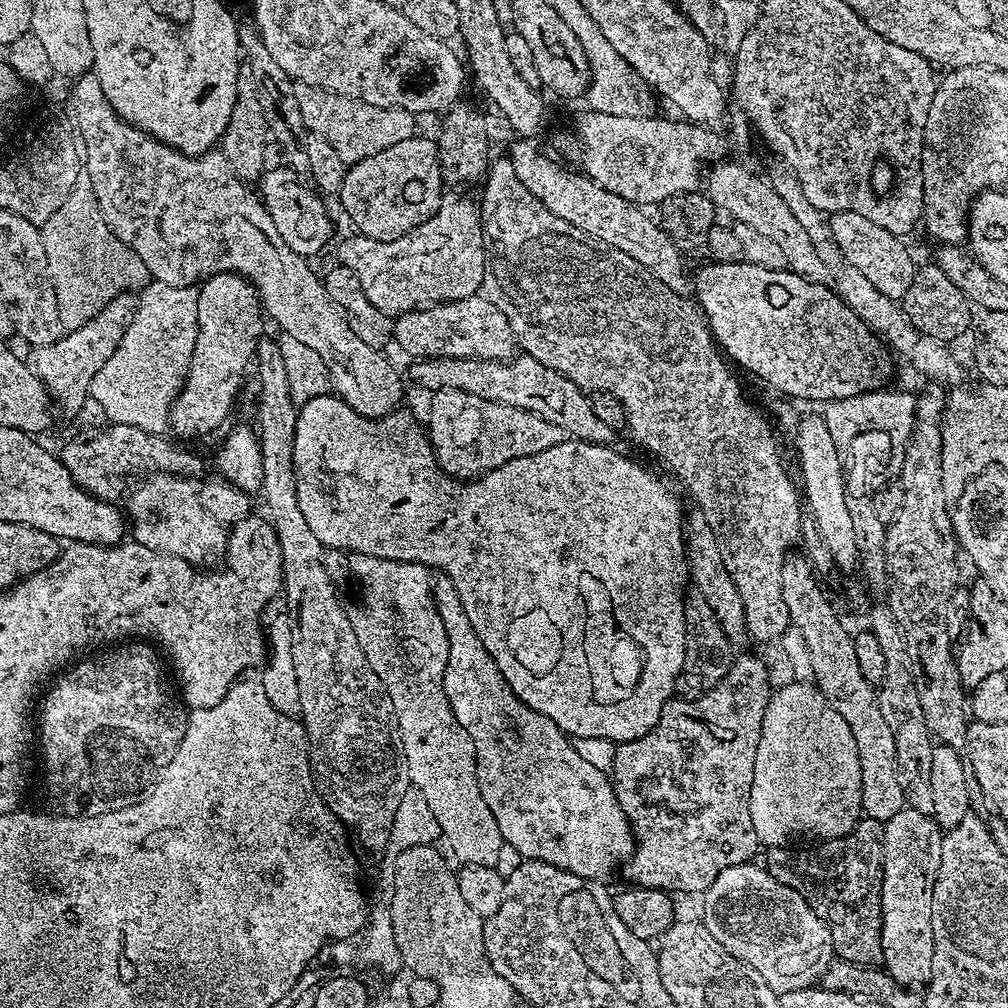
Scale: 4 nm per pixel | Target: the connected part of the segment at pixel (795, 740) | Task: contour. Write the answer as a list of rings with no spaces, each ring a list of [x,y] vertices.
[[[791,682],[792,684],[784,684],[773,691],[772,696],[768,700],[766,706],[766,718],[762,718],[762,734],[758,738],[758,754],[754,758],[754,782],[750,786],[750,822],[754,822],[754,834],[758,834],[761,845],[768,848],[778,848],[789,843],[791,836],[816,836],[820,840],[833,840],[839,836],[845,836],[850,829],[857,824],[862,818],[862,766],[858,766],[858,746],[854,746],[854,734],[850,734],[850,726],[846,722],[846,718],[842,718],[842,714],[838,714],[838,710],[834,710],[834,706],[830,706],[830,702],[826,702],[826,698],[816,689],[815,683],[812,682]]]

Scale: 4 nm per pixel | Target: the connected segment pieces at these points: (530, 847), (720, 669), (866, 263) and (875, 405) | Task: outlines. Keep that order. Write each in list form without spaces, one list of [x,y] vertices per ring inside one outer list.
[[[436,574],[430,581],[432,600],[445,627],[448,643],[444,693],[450,702],[450,710],[454,710],[454,718],[458,718],[458,726],[466,730],[474,746],[478,790],[482,794],[482,802],[490,806],[494,822],[498,822],[498,830],[505,845],[509,849],[513,848],[517,857],[525,860],[553,864],[570,874],[578,874],[578,878],[607,881],[607,876],[616,867],[617,871],[634,851],[632,824],[626,818],[622,806],[618,806],[609,773],[590,766],[585,759],[580,758],[573,741],[565,736],[562,729],[554,726],[550,718],[530,710],[530,706],[523,704],[512,693],[494,658],[490,658],[478,634],[474,634],[470,618],[466,618],[466,610],[462,610],[458,590],[454,590],[454,584],[448,576]]]
[[[688,590],[683,593],[683,598],[686,638],[678,692],[683,699],[696,700],[714,686],[718,686],[722,678],[726,678],[734,659],[734,645],[726,638],[726,632],[722,630],[722,626],[718,626],[718,618],[714,618],[714,610],[710,610],[702,594],[698,594],[695,590]]]
[[[833,212],[828,220],[828,229],[845,264],[853,268],[882,294],[891,300],[903,301],[906,290],[910,290],[910,282],[914,278],[918,264],[912,261],[910,253],[904,249],[905,241],[899,236],[890,234],[890,230],[882,230],[882,226],[874,226],[874,222],[866,222],[862,214],[853,212]]]
[[[876,389],[848,399],[827,401],[820,410],[826,430],[838,448],[847,447],[852,438],[862,431],[882,430],[889,434],[892,441],[893,457],[903,459],[904,447],[912,436],[913,423],[916,421],[916,396],[908,392],[888,392],[889,389]]]

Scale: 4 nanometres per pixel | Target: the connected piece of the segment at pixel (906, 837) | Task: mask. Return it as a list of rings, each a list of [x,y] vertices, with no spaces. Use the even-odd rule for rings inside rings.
[[[907,806],[883,825],[882,968],[897,984],[924,986],[934,962],[932,891],[942,862],[942,829],[931,816]]]

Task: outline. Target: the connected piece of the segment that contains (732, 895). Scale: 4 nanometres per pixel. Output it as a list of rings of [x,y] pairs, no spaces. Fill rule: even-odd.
[[[749,862],[738,866],[730,866],[726,870],[722,870],[722,874],[718,874],[718,878],[714,878],[714,882],[708,887],[707,892],[703,893],[702,900],[704,900],[704,917],[702,917],[704,928],[710,930],[710,934],[714,934],[714,938],[718,938],[718,942],[722,942],[725,950],[730,954],[734,954],[734,958],[738,958],[747,968],[754,969],[762,978],[762,982],[766,982],[766,986],[770,986],[770,990],[774,990],[778,994],[789,992],[790,990],[802,990],[803,988],[813,987],[823,977],[824,971],[834,963],[830,930],[822,922],[822,918],[818,918],[818,914],[814,914],[812,907],[790,886],[775,880],[768,873],[767,867],[760,865],[759,868],[756,862]]]

